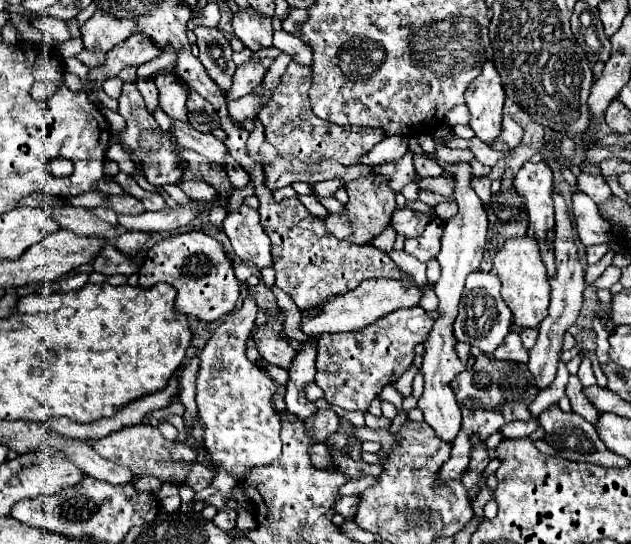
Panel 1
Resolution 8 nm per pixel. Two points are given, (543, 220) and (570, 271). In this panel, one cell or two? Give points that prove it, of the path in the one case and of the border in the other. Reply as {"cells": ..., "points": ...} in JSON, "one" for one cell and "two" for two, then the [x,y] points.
{"cells":"two","points":[[549,281],[556,275],[557,272],[557,266],[555,261],[555,248],[552,243],[552,240]]}

